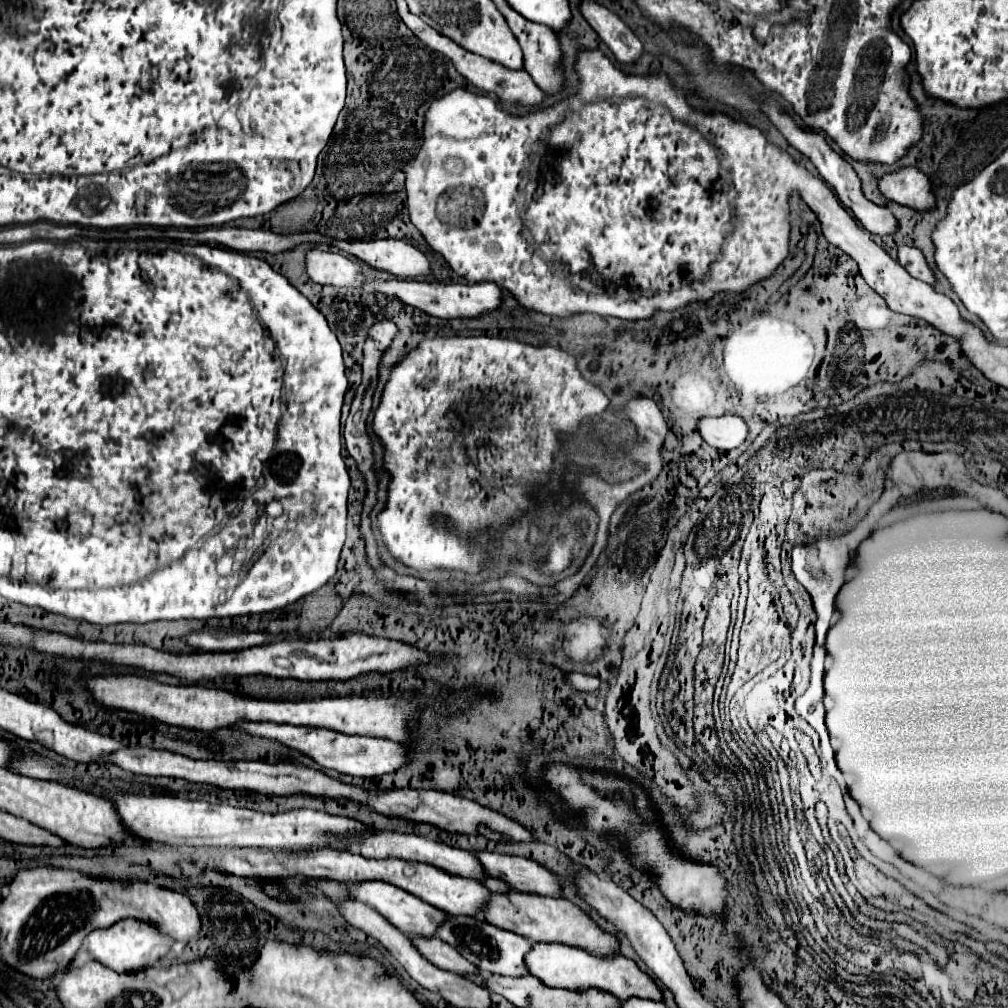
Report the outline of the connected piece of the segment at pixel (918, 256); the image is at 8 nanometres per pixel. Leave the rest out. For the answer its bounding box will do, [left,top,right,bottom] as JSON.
[897,245,933,283]

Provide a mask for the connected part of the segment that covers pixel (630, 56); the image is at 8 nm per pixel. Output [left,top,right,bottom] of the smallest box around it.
[581,1,643,65]

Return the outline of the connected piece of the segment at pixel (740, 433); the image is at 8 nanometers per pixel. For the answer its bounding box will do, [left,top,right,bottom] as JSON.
[699,415,749,451]

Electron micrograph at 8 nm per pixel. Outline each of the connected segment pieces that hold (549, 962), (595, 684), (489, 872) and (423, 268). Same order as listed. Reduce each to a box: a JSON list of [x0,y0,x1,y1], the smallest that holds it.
[[525,943,661,1001],[565,673,599,691],[473,851,559,895],[343,239,431,279]]

